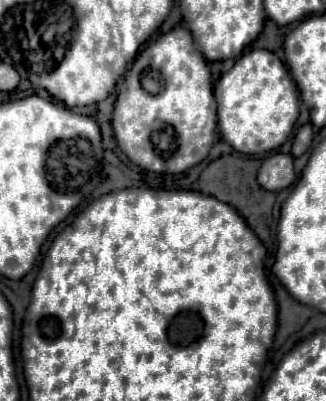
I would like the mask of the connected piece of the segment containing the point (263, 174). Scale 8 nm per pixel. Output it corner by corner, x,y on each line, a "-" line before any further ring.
284,153
270,155
258,171
258,183
268,191
286,189
294,181
294,177
294,159
292,155

